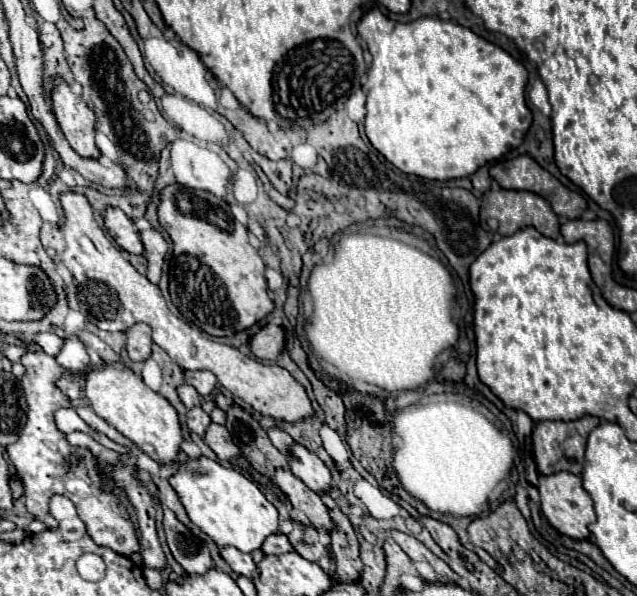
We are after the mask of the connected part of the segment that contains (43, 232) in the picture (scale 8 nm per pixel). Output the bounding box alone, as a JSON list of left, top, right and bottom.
[40,192,312,422]

